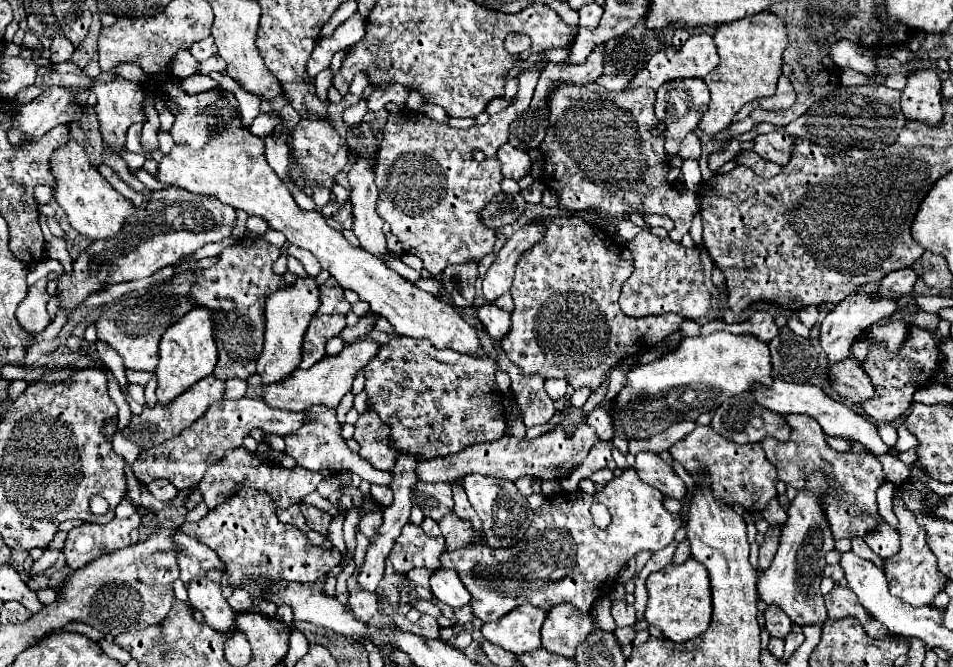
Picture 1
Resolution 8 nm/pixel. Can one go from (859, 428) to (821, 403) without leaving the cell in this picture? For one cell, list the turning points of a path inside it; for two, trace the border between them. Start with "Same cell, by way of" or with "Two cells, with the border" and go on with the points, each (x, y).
Same cell, by way of (841, 411)

